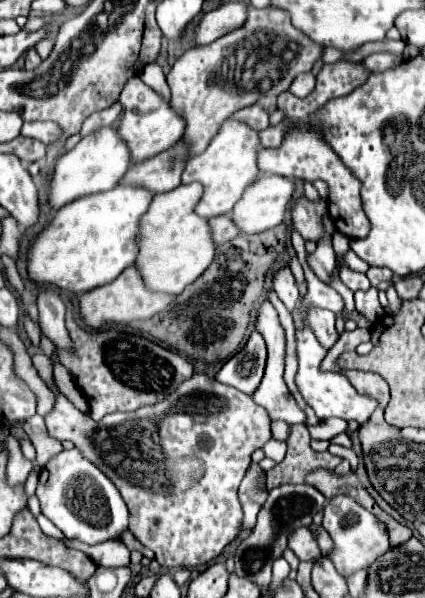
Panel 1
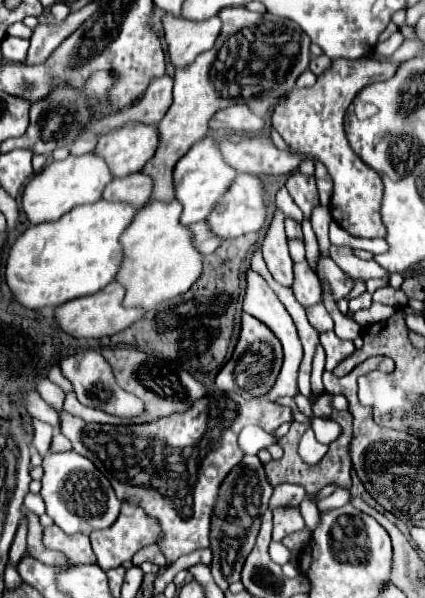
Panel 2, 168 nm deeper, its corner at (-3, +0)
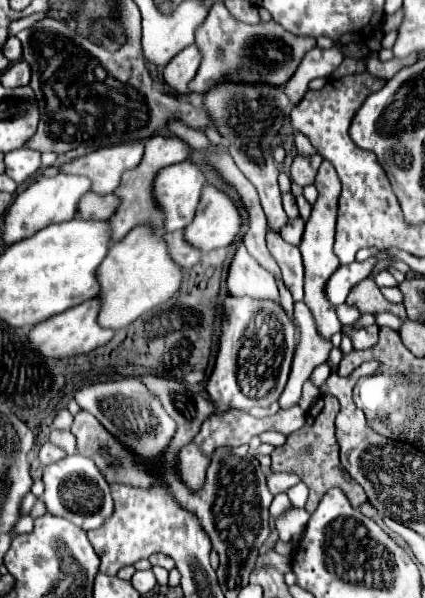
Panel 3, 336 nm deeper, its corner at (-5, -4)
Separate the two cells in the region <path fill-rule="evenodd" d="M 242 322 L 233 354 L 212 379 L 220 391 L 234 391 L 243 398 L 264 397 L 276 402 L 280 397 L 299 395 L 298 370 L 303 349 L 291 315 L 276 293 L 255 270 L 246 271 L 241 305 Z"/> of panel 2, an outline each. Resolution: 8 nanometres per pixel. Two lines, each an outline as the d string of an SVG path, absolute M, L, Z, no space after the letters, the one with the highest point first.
M248 269L246 271L246 280L244 281L244 291L241 305L243 312L251 315L254 319L258 319L261 323L265 324L267 328L277 337L282 346L283 351L283 362L282 367L279 370L279 375L277 380L275 380L274 385L264 398L269 401L276 402L280 397L295 397L299 395L300 391L298 389L298 370L303 357L303 349L301 340L298 336L298 331L295 328L295 324L291 315L283 303L279 301L276 293L270 289L263 279L263 276L259 275L255 270Z
M242 312L242 322L239 339L233 354L226 360L218 374L212 379L213 387L220 391L234 391L243 398L252 399L264 397L271 390L282 367L283 351L277 337L265 324Z

